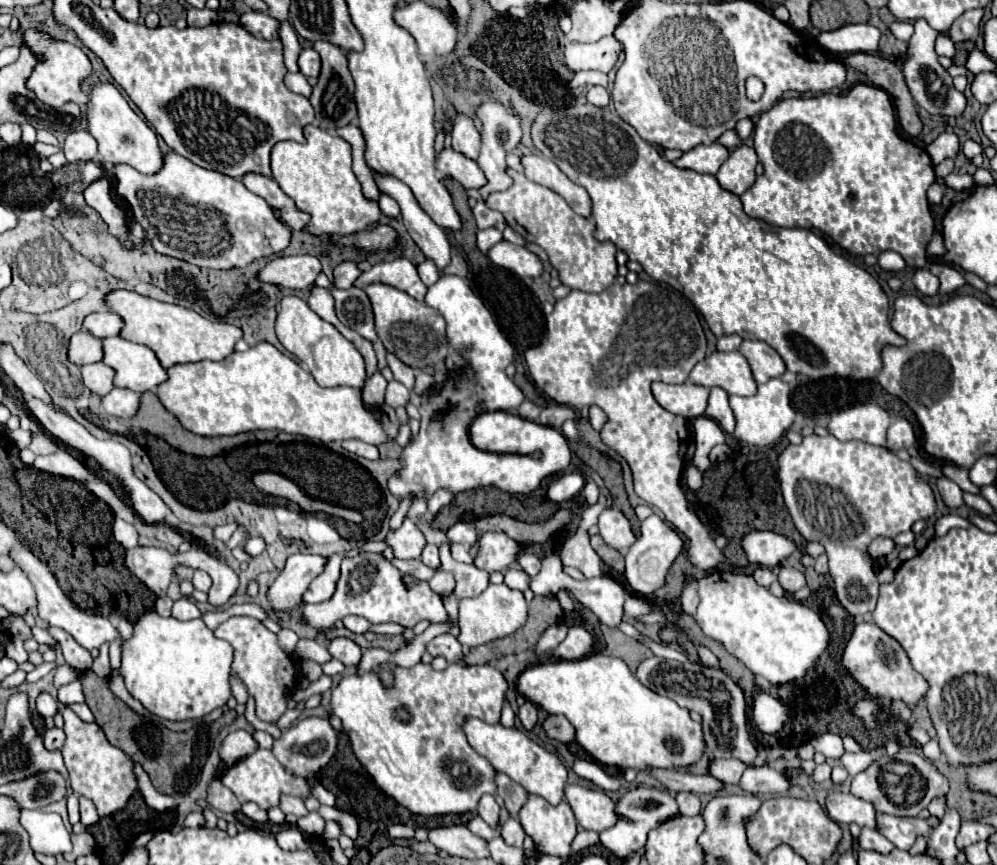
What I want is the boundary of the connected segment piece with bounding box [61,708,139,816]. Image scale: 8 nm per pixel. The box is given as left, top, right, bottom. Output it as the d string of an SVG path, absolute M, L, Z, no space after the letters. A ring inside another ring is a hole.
M67 708L61 714L65 718L63 730L67 734L67 740L65 740L61 752L69 772L73 792L93 800L99 816L107 816L111 812L125 808L125 804L131 800L131 796L139 790L139 782L133 772L135 762L123 750L109 744L103 730L95 722L83 722L79 716L69 718L69 714L75 714L75 712L71 712ZM91 734L93 734L93 744L87 744L85 740L87 740L87 736L91 738Z

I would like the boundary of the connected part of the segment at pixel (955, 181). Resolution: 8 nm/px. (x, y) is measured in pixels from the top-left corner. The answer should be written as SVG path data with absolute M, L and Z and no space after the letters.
M952 172L945 177L945 185L955 190L969 188L973 183L973 176L969 174L959 174Z

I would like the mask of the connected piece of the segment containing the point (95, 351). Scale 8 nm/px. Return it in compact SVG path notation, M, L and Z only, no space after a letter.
M89 332L73 334L67 346L67 358L69 362L77 366L99 362L101 360L101 340L95 336L89 336Z

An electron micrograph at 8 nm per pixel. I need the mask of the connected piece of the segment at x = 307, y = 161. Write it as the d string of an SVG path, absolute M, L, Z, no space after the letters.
M313 124L305 126L305 138L307 138L305 144L297 144L297 142L275 144L273 152L271 152L271 170L273 170L273 178L277 180L281 190L297 204L297 208L311 214L311 222L309 222L307 230L315 236L321 236L321 234L345 236L345 234L361 232L371 224L377 224L381 218L381 208L379 208L377 200L369 200L363 194L361 182L357 180L357 176L351 170L351 146L349 146L349 142L345 142L343 138L333 136L333 134L313 126Z

